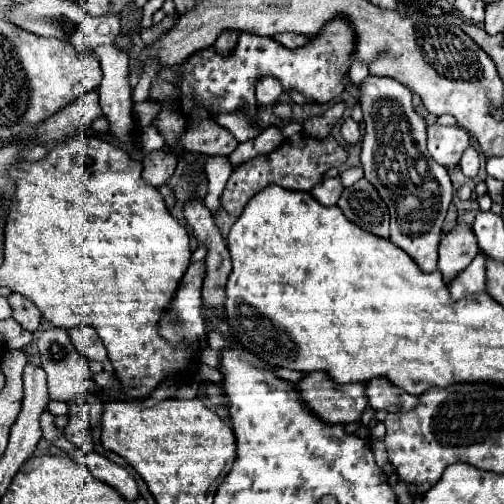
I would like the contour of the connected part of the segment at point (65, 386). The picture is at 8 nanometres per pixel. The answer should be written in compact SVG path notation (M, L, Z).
M52 329L52 331L42 331L38 339L38 355L42 361L42 369L48 375L48 393L50 399L54 401L74 401L82 403L86 393L100 393L100 387L92 379L92 371L88 367L88 359L78 353L74 343L70 341L70 335L66 329Z

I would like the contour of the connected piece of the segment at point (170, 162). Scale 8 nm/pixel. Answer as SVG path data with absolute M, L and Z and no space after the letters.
M154 151L154 153L148 153L144 155L142 163L144 163L144 171L142 171L142 179L152 185L152 187L160 187L164 185L174 169L176 169L176 157L174 153L166 153L166 151Z

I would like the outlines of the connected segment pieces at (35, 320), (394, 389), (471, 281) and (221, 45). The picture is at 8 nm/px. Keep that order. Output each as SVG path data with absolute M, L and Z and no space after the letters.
M12 293L8 297L8 303L12 307L12 319L16 319L28 331L36 331L38 329L42 315L38 313L38 307L32 301L28 301L26 297L22 297L18 293Z
M376 377L368 385L368 395L370 395L370 407L372 409L386 409L388 413L400 413L400 411L410 411L418 405L418 397L406 393L402 387L392 385L386 377Z
M478 253L474 257L474 261L468 265L468 269L462 271L458 275L458 279L454 279L450 285L450 297L454 301L464 299L468 295L476 295L476 293L488 293L488 289L486 289L486 257L482 253Z
M224 29L224 31L218 35L214 47L216 47L220 53L228 53L228 51L234 47L234 41L238 41L238 33L240 33L240 31L236 31L236 29Z

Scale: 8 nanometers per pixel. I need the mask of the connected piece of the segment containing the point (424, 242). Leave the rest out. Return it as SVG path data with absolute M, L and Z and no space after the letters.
M374 75L366 77L366 81L362 81L362 85L358 85L358 87L360 87L360 91L362 91L362 95L360 95L360 107L362 107L362 111L364 111L364 129L366 129L364 139L362 139L362 153L360 153L364 177L376 187L376 191L380 193L380 197L388 203L390 217L392 217L392 221L390 221L390 241L392 241L396 247L400 247L402 251L406 251L424 273L432 273L432 271L436 271L436 261L438 261L438 241L440 241L440 235L442 235L442 221L444 221L446 211L448 211L448 205L450 205L450 201L452 201L452 181L450 181L450 177L448 177L446 167L438 165L438 163L436 163L434 159L430 159L430 155L428 155L428 149L426 149L426 121L424 121L424 119L414 111L414 107L412 107L412 93L410 93L410 89L408 89L406 85L390 79L390 77L374 77Z

